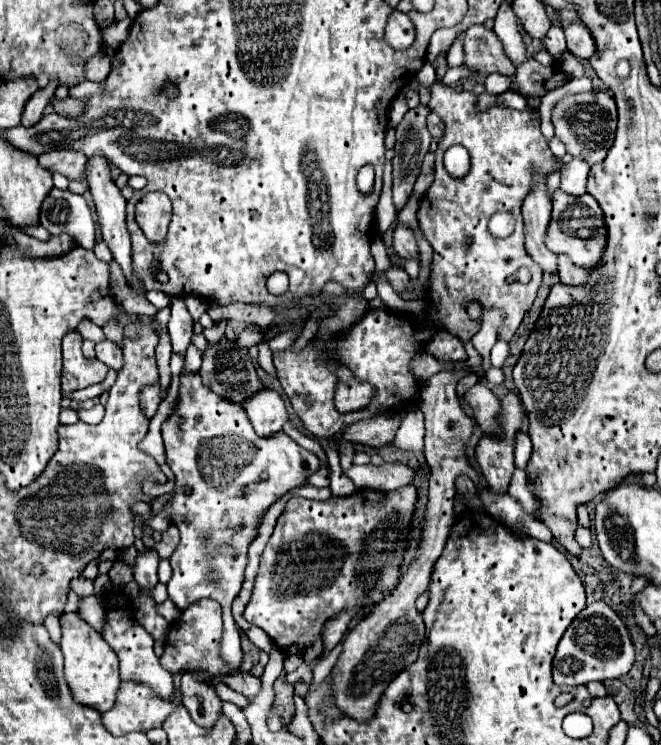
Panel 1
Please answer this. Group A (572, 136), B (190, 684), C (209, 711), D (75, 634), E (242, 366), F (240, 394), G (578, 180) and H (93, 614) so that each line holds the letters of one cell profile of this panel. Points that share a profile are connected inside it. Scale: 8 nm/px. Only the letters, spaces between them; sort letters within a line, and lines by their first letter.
A
B C
D
E F
G
H

